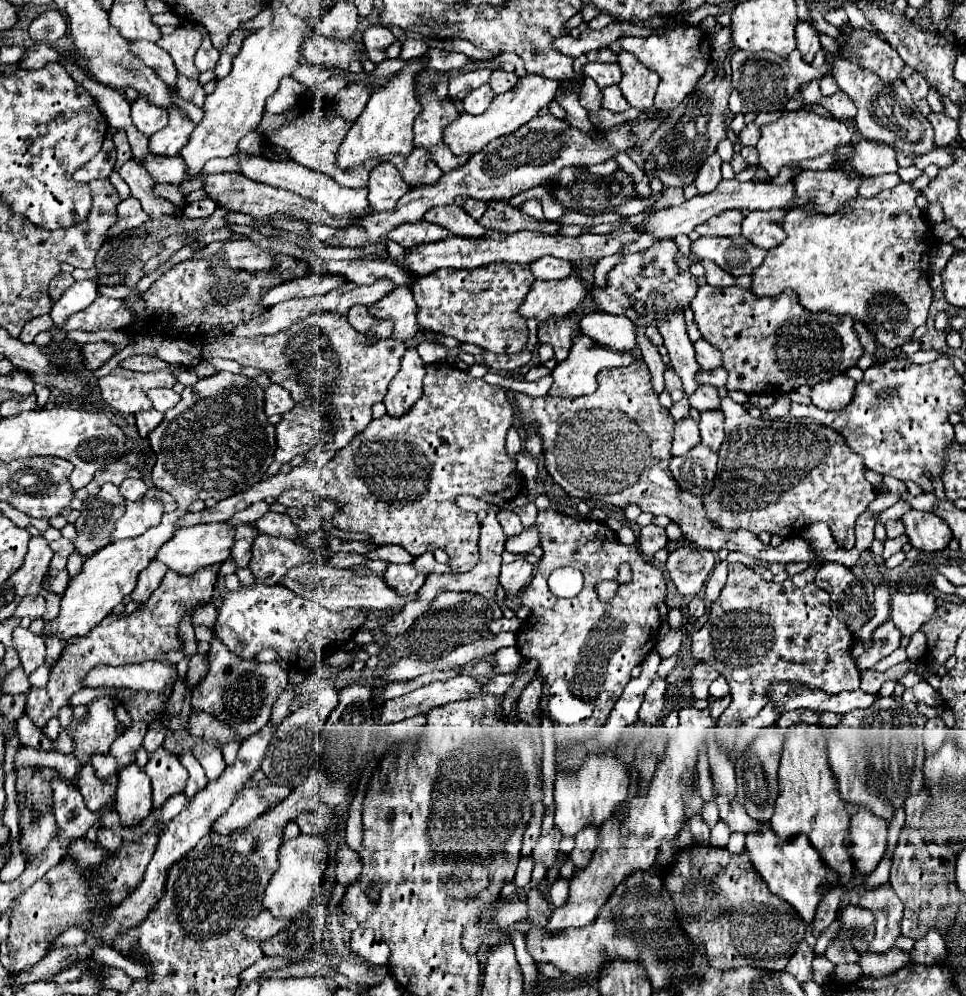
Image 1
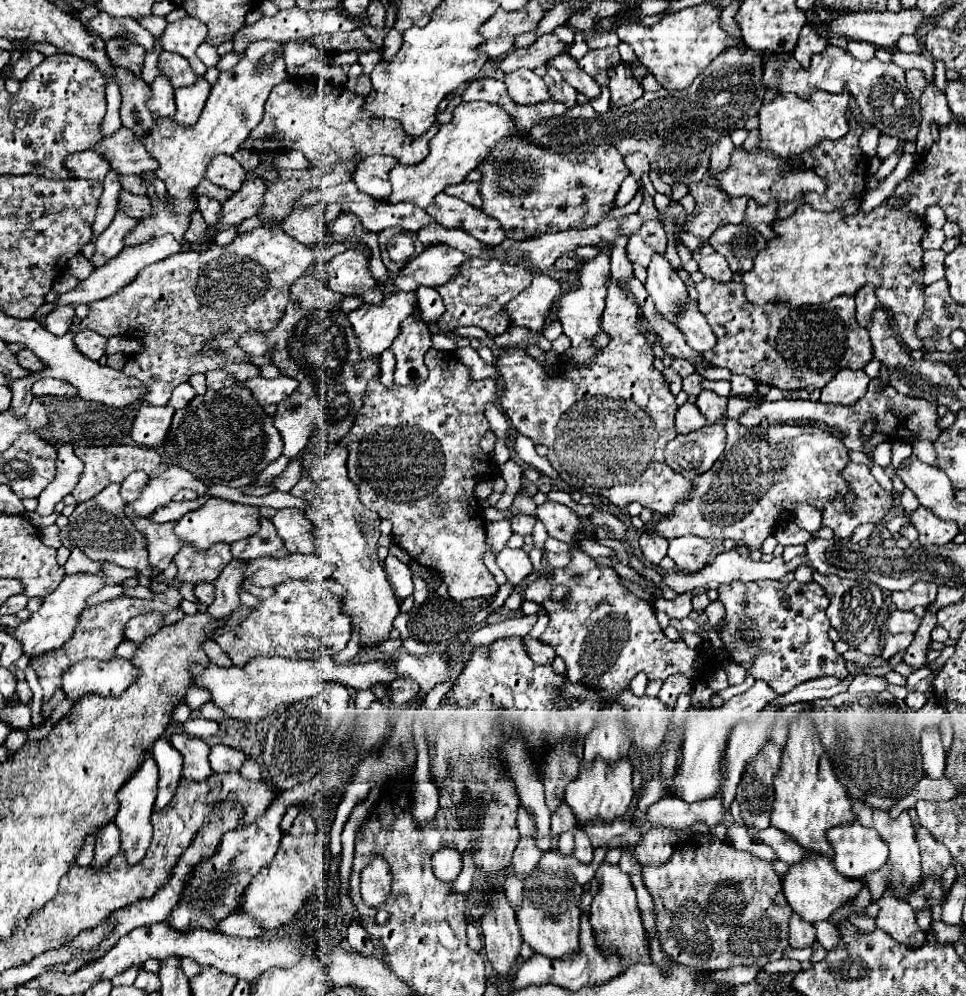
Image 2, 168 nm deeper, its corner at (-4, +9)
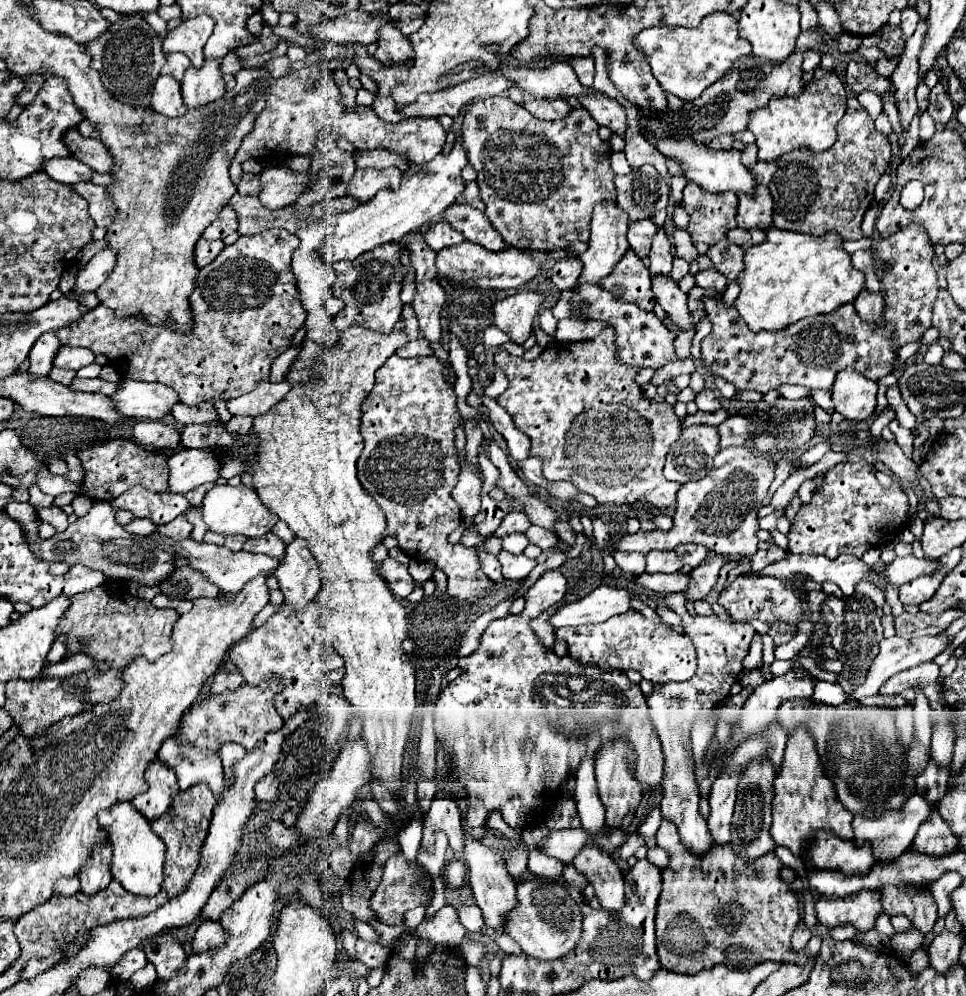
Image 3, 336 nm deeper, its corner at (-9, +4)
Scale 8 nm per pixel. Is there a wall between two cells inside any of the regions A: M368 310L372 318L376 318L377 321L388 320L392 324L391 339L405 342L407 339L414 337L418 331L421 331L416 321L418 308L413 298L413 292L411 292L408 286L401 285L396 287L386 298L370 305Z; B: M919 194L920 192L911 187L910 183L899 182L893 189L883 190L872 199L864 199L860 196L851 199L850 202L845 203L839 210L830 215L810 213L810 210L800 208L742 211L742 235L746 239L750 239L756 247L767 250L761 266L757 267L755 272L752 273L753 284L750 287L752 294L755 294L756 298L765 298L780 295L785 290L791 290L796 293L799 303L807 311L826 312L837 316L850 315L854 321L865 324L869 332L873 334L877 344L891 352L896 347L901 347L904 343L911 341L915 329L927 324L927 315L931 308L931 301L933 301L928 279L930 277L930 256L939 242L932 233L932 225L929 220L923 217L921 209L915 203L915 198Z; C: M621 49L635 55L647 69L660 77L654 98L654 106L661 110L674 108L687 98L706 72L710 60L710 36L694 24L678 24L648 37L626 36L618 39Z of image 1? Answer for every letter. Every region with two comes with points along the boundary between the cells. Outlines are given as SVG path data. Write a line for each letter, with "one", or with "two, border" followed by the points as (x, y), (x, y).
A: one
B: two, border (787, 210), (781, 221), (785, 238), (779, 244), (767, 250)
C: one

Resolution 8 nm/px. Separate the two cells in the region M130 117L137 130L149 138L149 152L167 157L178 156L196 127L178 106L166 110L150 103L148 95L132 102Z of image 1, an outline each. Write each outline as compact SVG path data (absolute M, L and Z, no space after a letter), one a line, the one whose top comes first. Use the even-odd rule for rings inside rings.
M140 95L132 102L130 117L137 130L148 138L168 125L168 110L150 103L148 95Z
M171 106L168 125L149 138L149 152L167 157L178 156L195 127L195 123L178 106Z

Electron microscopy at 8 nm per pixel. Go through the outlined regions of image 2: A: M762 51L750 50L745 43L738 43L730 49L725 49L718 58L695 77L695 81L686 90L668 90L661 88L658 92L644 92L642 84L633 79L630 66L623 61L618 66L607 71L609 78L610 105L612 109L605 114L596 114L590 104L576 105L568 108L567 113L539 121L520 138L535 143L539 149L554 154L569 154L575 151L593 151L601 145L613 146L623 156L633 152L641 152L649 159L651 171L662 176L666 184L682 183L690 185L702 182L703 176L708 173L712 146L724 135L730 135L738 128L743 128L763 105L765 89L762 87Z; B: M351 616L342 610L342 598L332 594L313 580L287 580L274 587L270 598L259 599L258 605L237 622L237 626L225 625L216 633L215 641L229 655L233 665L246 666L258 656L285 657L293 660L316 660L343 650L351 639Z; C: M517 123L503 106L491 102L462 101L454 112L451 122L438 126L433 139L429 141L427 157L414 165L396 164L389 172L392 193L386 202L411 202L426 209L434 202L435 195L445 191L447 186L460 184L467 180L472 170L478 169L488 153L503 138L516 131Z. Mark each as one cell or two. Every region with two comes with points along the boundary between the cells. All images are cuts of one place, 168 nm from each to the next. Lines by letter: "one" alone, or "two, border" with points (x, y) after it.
A: two, border (644, 93), (627, 105), (612, 108)
B: one
C: one

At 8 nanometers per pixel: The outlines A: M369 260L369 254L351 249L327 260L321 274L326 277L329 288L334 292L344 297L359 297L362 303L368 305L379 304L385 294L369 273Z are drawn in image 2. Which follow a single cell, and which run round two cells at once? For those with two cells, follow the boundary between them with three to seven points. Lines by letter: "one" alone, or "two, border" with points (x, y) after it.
A: one

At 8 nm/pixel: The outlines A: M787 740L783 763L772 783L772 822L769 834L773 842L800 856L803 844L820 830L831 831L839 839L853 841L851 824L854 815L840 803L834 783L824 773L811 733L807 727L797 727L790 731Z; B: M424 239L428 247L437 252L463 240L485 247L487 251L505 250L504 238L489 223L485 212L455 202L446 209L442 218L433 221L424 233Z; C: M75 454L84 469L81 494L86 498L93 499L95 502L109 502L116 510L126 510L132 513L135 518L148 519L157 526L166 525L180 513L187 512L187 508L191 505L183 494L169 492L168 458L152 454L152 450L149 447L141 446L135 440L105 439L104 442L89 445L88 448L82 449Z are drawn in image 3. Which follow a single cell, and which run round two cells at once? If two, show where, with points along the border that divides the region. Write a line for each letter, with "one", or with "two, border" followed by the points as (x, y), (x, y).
A: one
B: two, border (441, 218), (453, 226), (465, 239)
C: two, border (168, 492), (156, 493), (141, 484), (134, 484), (109, 502)

